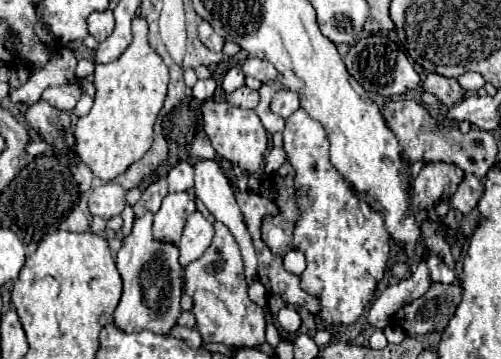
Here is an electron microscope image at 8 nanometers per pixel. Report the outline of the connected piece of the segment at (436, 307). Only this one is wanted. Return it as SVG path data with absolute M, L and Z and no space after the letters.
M432 283L422 297L402 307L400 327L410 337L426 335L432 331L444 331L458 303L460 285Z

